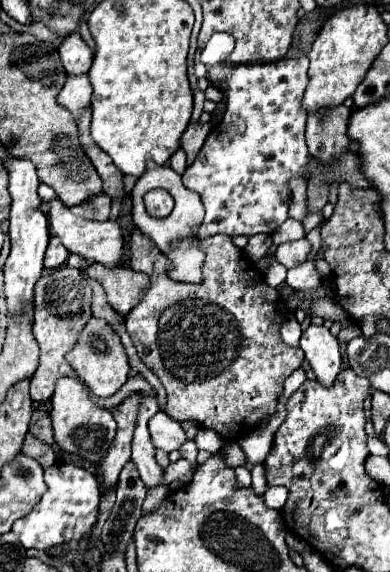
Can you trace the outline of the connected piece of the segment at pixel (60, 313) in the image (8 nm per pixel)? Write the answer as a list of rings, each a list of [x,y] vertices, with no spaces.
[[[61,267],[43,275],[35,285],[35,321],[33,335],[39,343],[39,367],[31,379],[31,399],[33,401],[49,401],[55,383],[61,377],[75,377],[75,371],[65,361],[65,353],[73,349],[79,333],[93,317],[91,313],[91,287],[81,275],[79,269]]]

